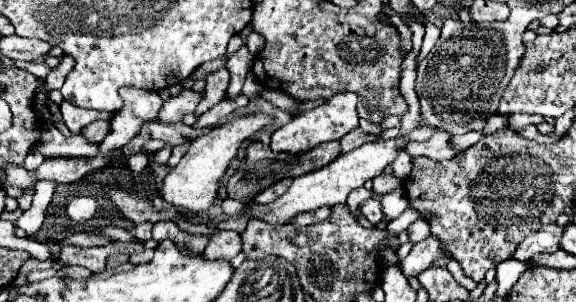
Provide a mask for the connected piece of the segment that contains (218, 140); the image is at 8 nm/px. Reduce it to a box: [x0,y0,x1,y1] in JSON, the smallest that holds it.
[163,113,273,215]

